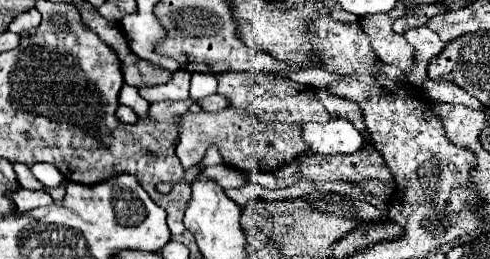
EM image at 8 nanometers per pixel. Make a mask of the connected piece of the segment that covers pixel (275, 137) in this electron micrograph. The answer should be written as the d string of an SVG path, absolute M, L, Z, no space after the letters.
M233 107L221 109L217 113L187 111L181 115L177 131L181 137L177 145L177 157L181 159L181 165L185 169L197 165L203 159L207 147L211 145L217 145L227 167L243 169L247 173L271 173L277 167L281 167L281 163L289 163L307 149L307 145L301 139L301 127L285 123L263 123L251 117L247 111Z

